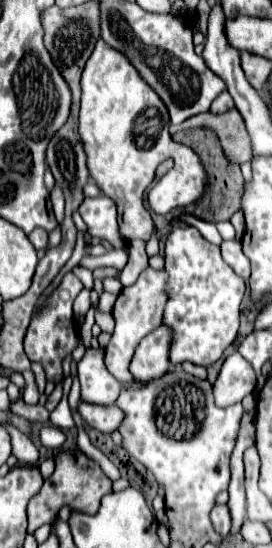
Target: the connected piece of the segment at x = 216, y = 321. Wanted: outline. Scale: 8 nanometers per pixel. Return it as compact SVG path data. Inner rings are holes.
M176 226L166 240L164 252L170 276L164 324L174 332L170 362L182 364L184 360L190 360L200 366L210 366L236 340L246 280L222 260L220 248L208 242L194 226Z

